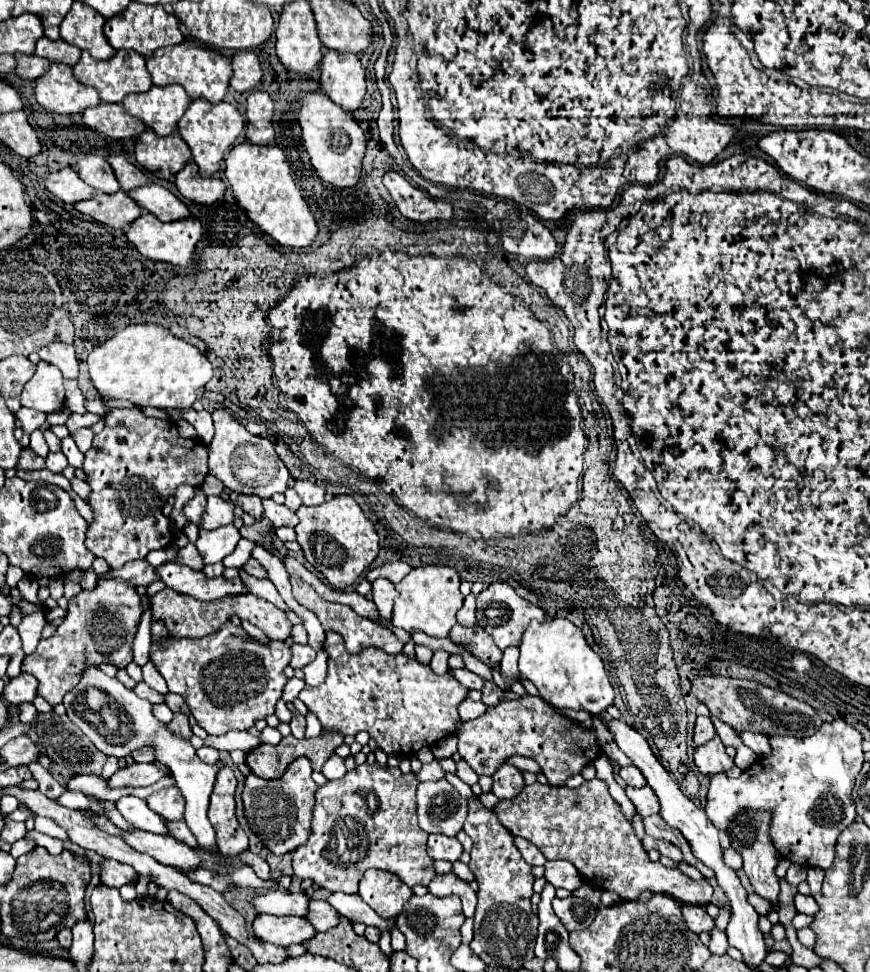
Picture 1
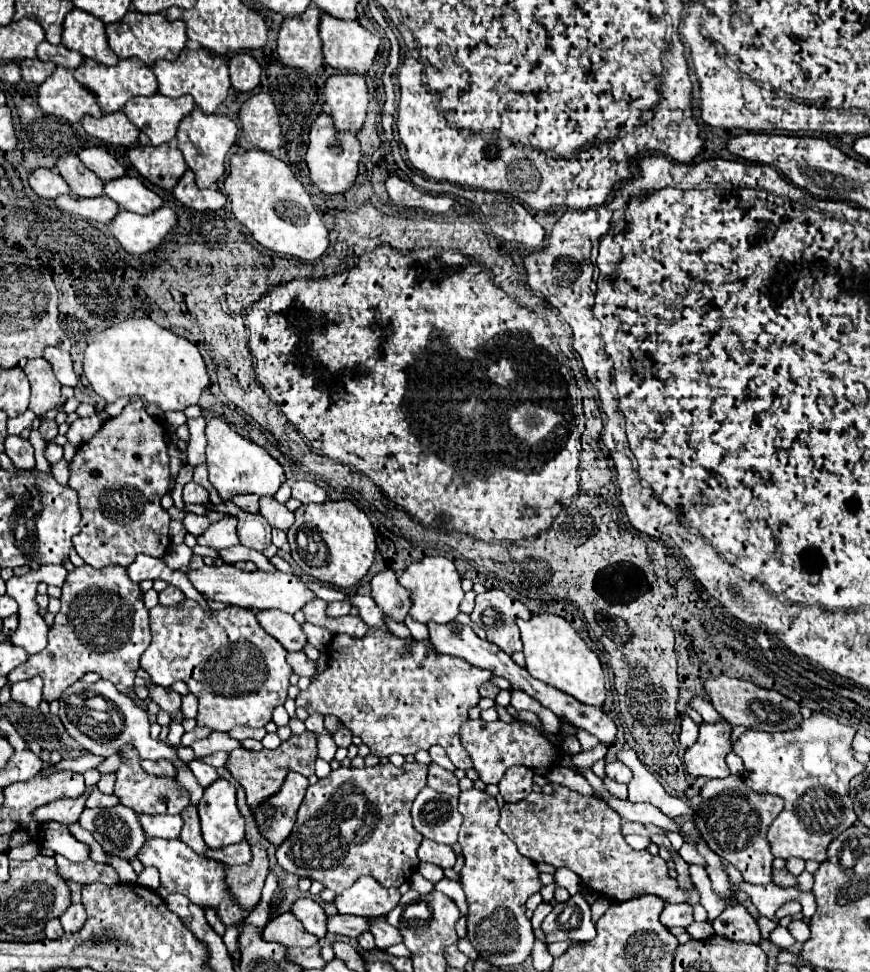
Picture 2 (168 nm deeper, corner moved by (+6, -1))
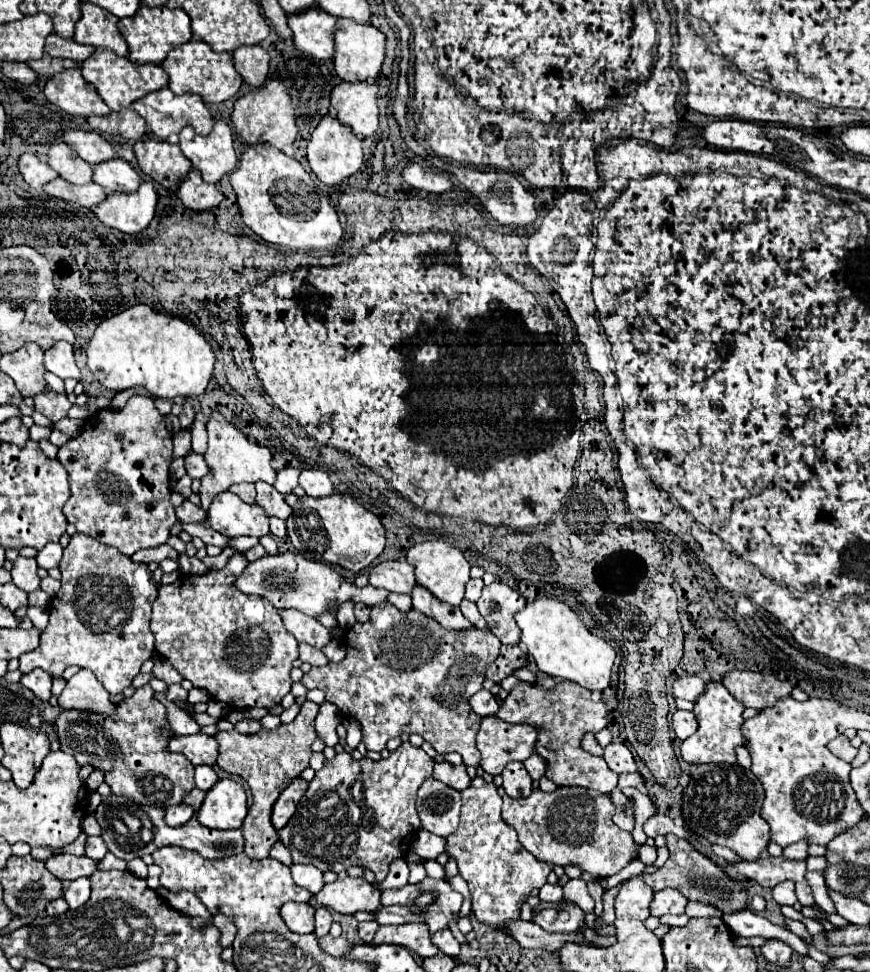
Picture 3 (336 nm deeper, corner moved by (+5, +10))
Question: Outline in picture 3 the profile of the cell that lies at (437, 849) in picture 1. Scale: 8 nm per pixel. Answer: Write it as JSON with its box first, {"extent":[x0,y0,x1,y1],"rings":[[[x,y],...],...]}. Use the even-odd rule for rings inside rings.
{"extent":[411,830,445,860],"rings":[[[419,830],[411,842],[411,850],[415,854],[419,854],[421,858],[427,858],[427,860],[435,860],[439,854],[445,852],[445,838],[441,836],[435,836],[435,834],[429,834],[427,830]]]}

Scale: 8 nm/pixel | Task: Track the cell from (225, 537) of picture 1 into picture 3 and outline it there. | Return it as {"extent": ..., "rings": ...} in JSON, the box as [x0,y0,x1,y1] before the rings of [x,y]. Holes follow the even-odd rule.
{"extent":[207,492,269,538],"rings":[[[221,492],[213,498],[207,522],[213,530],[237,538],[237,536],[265,536],[269,534],[269,516],[261,506],[245,504],[233,492]]]}

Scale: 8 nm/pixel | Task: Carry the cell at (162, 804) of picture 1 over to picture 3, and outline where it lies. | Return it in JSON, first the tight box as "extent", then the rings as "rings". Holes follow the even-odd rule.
{"extent":[55,686,195,806],"rings":[[[149,686],[137,688],[131,698],[119,704],[119,712],[113,718],[105,718],[91,712],[65,710],[55,722],[61,750],[71,754],[81,766],[91,764],[105,770],[105,782],[113,794],[127,796],[145,806],[173,806],[195,788],[193,764],[183,754],[171,754],[165,750],[167,740],[157,734],[159,726],[167,726],[165,706],[153,700]]]}

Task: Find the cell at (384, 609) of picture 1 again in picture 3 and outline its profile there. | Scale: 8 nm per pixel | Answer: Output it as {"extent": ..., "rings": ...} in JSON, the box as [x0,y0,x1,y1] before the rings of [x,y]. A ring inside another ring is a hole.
{"extent":[369,560,415,594],"rings":[[[385,560],[371,568],[369,584],[395,594],[411,594],[415,584],[413,566],[409,566],[405,560]]]}

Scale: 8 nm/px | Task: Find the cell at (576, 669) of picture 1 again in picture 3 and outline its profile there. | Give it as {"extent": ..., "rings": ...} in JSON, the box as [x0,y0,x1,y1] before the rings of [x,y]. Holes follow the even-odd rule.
{"extent":[515,598,615,690],"rings":[[[539,598],[529,602],[525,610],[515,614],[521,628],[521,642],[535,658],[537,668],[561,680],[571,680],[587,690],[605,690],[611,680],[611,666],[615,662],[615,650],[601,638],[593,636],[579,616],[561,600]]]}

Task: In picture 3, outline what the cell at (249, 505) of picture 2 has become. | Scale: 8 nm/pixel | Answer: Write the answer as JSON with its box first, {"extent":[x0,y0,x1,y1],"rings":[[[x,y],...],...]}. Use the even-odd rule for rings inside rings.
{"extent":[229,483,257,504],"rings":[[[253,483],[234,484],[229,491],[239,496],[241,500],[245,500],[247,504],[257,504],[255,502],[255,484]]]}

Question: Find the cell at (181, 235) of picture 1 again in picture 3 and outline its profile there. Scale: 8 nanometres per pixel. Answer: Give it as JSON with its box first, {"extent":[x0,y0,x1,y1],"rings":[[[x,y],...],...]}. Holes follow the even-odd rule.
{"extent":[93,182,159,234],"rings":[[[143,182],[141,188],[133,194],[113,192],[105,202],[93,208],[95,216],[125,234],[143,232],[155,216],[155,208],[159,202],[159,194],[151,182]]]}

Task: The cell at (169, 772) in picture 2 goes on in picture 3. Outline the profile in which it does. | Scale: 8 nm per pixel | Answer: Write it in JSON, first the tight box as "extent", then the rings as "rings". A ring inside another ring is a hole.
{"extent":[167,734,217,766],"rings":[[[207,734],[173,736],[167,744],[167,750],[187,756],[193,766],[215,764],[217,760],[217,742],[213,740],[213,736],[207,736]]]}

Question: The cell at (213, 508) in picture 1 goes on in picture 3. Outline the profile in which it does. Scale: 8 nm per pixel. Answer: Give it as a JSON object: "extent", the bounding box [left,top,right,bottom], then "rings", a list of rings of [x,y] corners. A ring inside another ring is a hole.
{"extent":[175,500,205,524],"rings":[[[185,500],[175,512],[177,512],[177,518],[179,518],[183,524],[189,524],[189,522],[203,522],[203,520],[205,520],[205,510],[201,510],[199,506],[191,504],[189,500]]]}

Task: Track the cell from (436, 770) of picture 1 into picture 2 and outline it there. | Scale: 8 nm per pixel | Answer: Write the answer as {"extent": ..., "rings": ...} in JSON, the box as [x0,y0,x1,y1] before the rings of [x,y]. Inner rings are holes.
{"extent":[428,763,460,797],"rings":[[[432,763],[428,769],[428,787],[440,791],[440,793],[448,793],[452,797],[460,795],[460,787],[458,787],[458,777],[452,771],[442,769],[440,765]]]}

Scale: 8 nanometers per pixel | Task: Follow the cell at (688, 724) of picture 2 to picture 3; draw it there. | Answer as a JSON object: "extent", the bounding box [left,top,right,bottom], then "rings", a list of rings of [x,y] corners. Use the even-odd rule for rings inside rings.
{"extent":[673,710,697,740],"rings":[[[677,710],[673,714],[673,730],[675,730],[677,738],[681,738],[681,740],[689,738],[697,730],[695,714],[693,712],[685,712],[685,710]]]}

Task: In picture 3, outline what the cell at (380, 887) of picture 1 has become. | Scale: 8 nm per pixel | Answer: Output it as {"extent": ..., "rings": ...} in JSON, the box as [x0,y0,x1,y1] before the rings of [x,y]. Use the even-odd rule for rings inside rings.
{"extent":[315,876,381,914],"rings":[[[347,876],[343,880],[335,880],[325,884],[315,898],[321,906],[341,914],[353,914],[359,910],[373,912],[381,908],[381,890],[375,884],[369,884],[365,878]]]}

